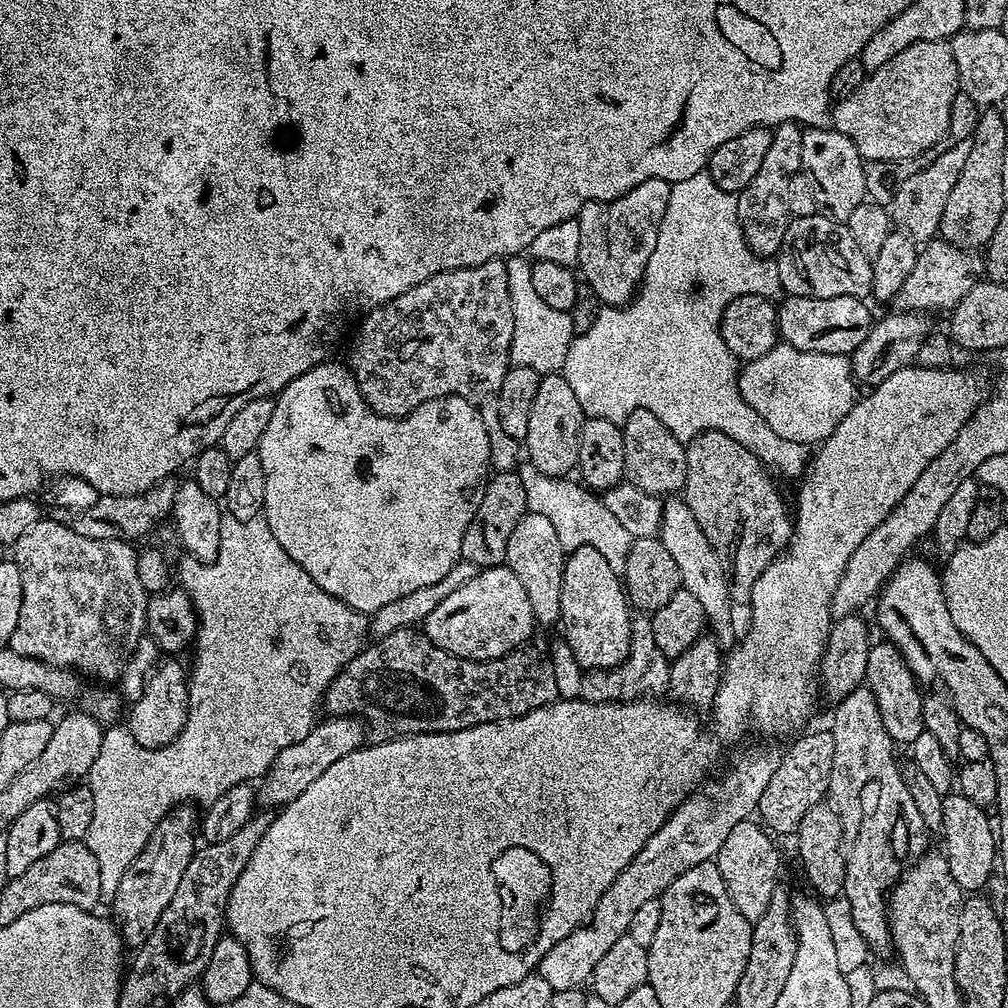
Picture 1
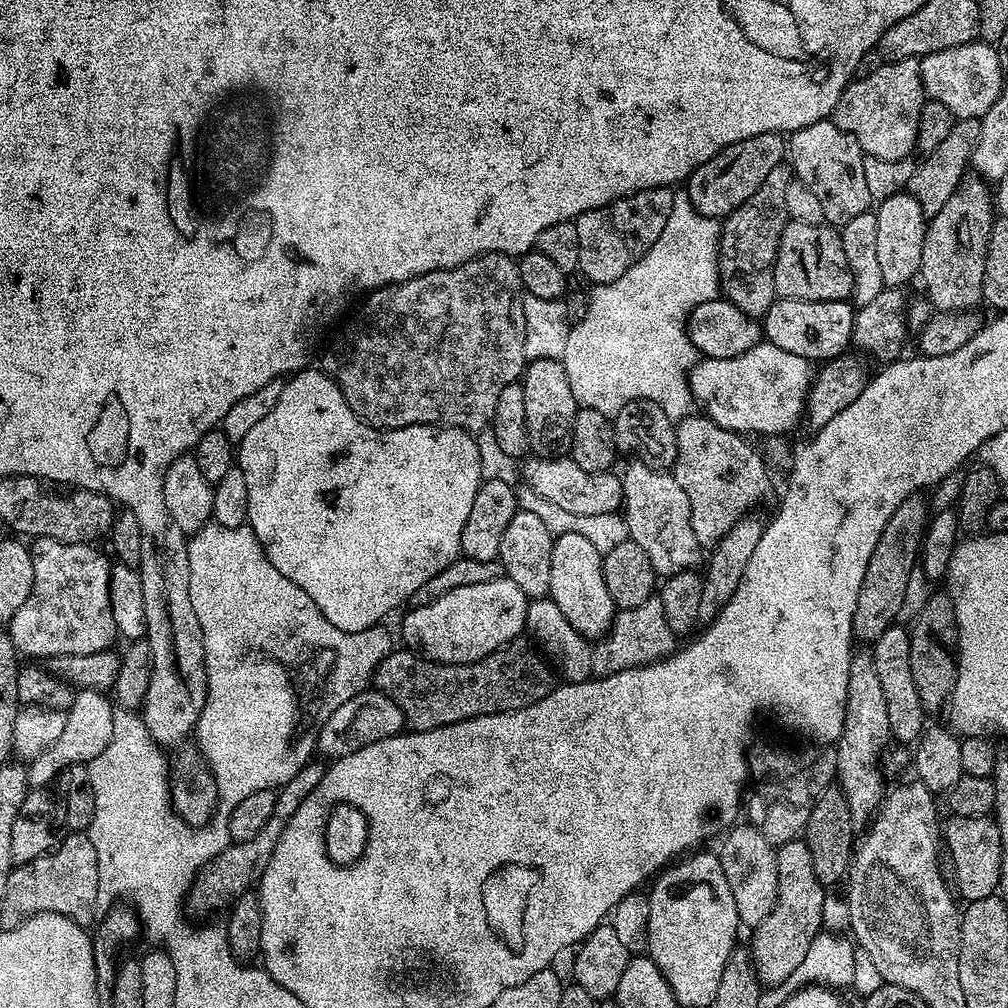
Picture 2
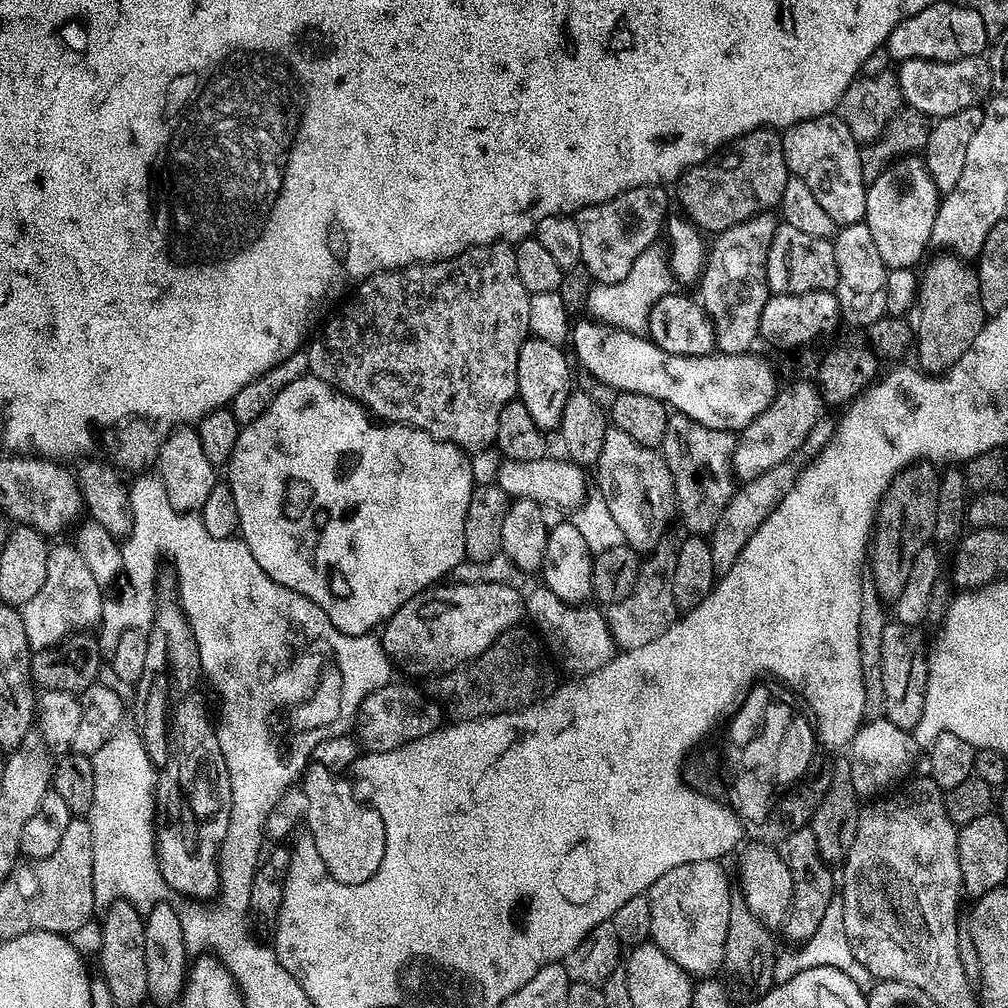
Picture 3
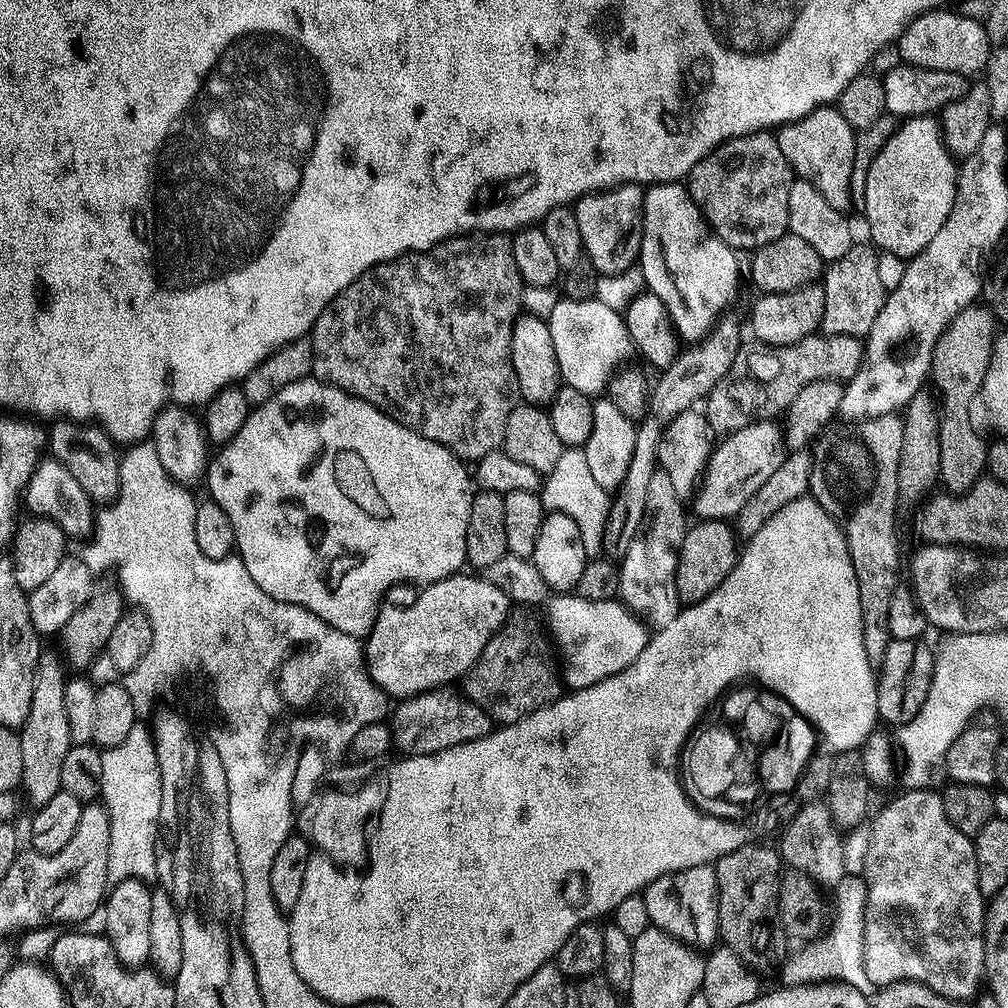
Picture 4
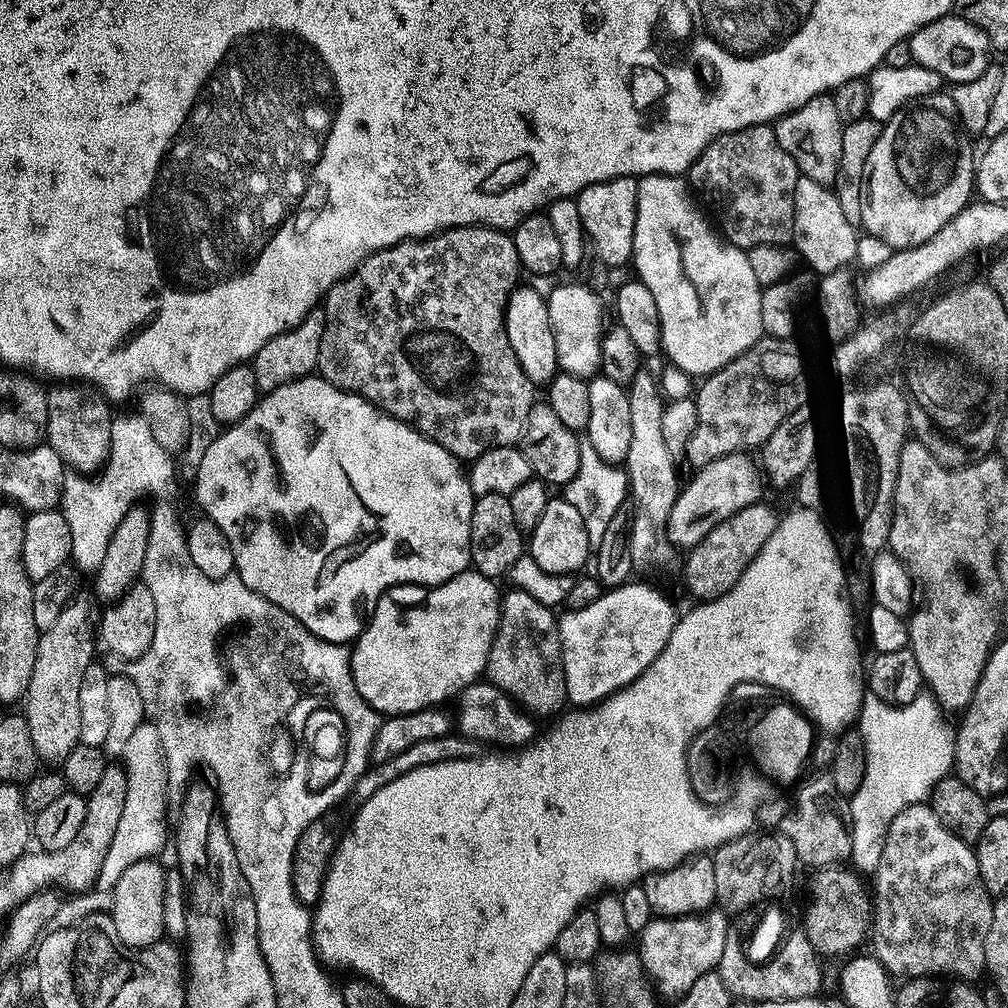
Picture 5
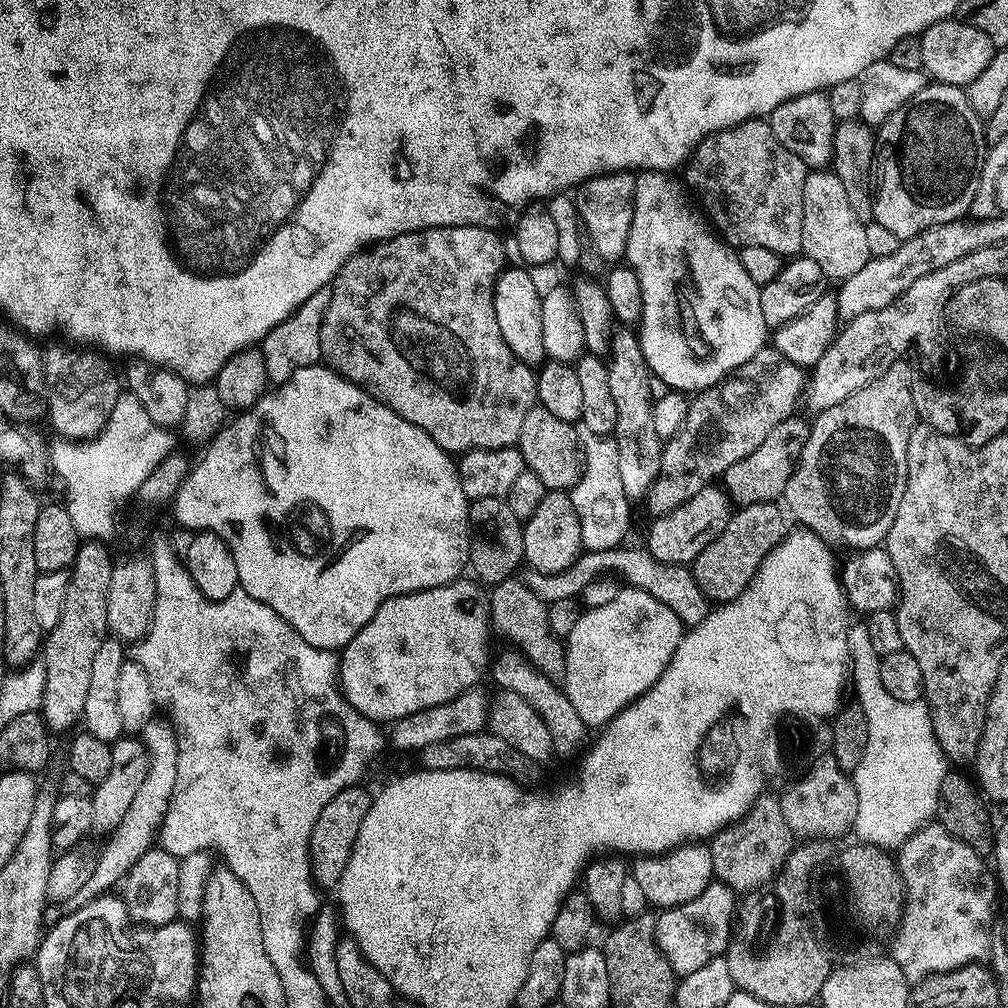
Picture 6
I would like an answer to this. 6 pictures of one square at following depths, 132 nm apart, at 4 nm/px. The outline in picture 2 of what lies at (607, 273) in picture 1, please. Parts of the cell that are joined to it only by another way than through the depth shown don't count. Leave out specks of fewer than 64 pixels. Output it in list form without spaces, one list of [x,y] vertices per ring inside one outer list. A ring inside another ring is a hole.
[[[671,187],[647,188],[576,217],[579,271],[584,272],[585,278],[592,280],[593,285],[609,284],[622,278],[622,274],[658,242],[658,234],[662,234],[662,226],[666,226],[666,218],[670,218],[673,195]]]

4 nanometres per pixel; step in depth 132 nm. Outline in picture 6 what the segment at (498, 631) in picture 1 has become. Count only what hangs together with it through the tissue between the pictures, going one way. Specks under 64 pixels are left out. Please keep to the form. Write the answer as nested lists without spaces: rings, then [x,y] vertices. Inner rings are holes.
[[[461,578],[451,584],[443,584],[437,588],[427,588],[421,592],[395,596],[386,602],[382,602],[382,606],[378,606],[374,618],[370,618],[370,622],[366,622],[366,626],[362,626],[362,630],[358,630],[358,634],[354,634],[354,638],[338,656],[338,687],[351,708],[361,712],[368,720],[395,722],[406,718],[410,714],[418,714],[418,710],[426,710],[450,702],[456,696],[461,696],[463,692],[467,692],[468,689],[477,687],[483,681],[480,679],[486,676],[490,668],[490,652],[488,656],[488,632],[490,636],[488,601],[485,589],[479,583],[469,580]]]

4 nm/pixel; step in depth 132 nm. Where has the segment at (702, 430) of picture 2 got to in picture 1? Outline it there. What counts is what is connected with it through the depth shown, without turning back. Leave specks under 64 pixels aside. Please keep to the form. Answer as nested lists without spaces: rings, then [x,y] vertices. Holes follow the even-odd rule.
[[[703,432],[687,441],[686,447],[686,482],[682,499],[690,506],[694,518],[698,518],[698,526],[702,526],[702,534],[706,534],[710,546],[714,546],[728,574],[733,597],[737,601],[747,601],[754,584],[791,541],[794,524],[789,512],[787,514],[788,508],[780,501],[780,492],[768,477],[769,469],[753,452],[746,450],[742,442],[734,442],[734,438],[726,438],[721,432]]]

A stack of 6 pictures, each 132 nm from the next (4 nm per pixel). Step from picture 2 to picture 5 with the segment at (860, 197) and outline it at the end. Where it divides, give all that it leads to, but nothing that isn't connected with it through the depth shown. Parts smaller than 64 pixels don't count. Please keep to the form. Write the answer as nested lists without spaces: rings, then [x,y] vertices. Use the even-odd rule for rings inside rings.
[[[831,95],[810,98],[798,110],[789,112],[775,121],[776,141],[790,158],[794,158],[800,175],[810,178],[819,184],[829,186],[837,183],[842,162],[842,130],[845,121],[840,119],[836,101]]]

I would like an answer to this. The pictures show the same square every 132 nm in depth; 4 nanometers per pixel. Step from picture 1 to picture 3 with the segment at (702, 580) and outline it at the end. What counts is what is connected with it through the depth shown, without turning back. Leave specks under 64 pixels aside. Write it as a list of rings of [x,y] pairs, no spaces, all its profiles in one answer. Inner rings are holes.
[[[615,426],[609,427],[606,442],[602,444],[600,460],[594,465],[596,480],[600,483],[598,494],[610,506],[610,514],[618,521],[622,529],[624,543],[630,548],[635,548],[637,553],[648,554],[661,547],[660,539],[668,532],[668,523],[674,520],[678,509],[676,506],[676,491],[670,470],[666,466],[663,455],[651,448],[644,448],[630,434]]]

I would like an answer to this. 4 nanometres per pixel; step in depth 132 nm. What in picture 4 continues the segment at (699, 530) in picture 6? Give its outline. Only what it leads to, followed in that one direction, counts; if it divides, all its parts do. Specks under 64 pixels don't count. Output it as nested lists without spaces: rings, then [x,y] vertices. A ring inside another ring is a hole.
[[[759,420],[756,424],[738,428],[727,433],[721,440],[724,441],[721,444],[719,441],[712,449],[712,456],[708,459],[708,471],[705,472],[702,485],[695,497],[697,517],[700,520],[731,521],[740,513],[742,506],[746,506],[746,502],[756,493],[758,486],[762,486],[762,482],[766,482],[766,478],[770,478],[770,474],[774,474],[774,470],[782,466],[786,455],[786,439],[781,425],[776,425],[772,420]]]

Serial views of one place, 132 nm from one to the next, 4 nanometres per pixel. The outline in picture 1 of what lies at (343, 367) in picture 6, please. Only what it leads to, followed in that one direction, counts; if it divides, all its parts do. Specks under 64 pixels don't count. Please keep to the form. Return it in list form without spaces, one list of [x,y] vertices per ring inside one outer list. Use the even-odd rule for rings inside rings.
[[[503,259],[491,260],[490,262],[482,262],[478,266],[434,274],[434,278],[426,278],[426,282],[406,290],[406,294],[398,294],[398,298],[372,309],[359,321],[359,324],[360,329],[357,330],[356,337],[352,340],[352,349],[348,352],[346,364],[352,369],[352,377],[358,382],[364,400],[380,416],[405,416],[410,414],[413,408],[422,406],[422,402],[430,402],[434,398],[442,398],[443,396],[461,396],[471,401],[475,401],[476,396],[489,395],[488,397],[491,397],[500,391],[502,378],[506,378],[508,373],[510,367],[508,351],[510,350],[510,342],[514,338],[514,310],[510,302],[507,263]]]

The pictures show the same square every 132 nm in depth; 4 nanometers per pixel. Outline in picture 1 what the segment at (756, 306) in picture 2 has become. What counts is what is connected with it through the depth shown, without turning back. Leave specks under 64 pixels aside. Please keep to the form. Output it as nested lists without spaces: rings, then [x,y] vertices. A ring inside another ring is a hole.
[[[777,124],[771,129],[770,147],[766,158],[758,166],[758,174],[736,196],[738,218],[744,231],[744,241],[758,256],[772,258],[777,255],[787,226],[793,220],[790,210],[790,178],[801,171],[802,138],[805,129],[798,124]]]

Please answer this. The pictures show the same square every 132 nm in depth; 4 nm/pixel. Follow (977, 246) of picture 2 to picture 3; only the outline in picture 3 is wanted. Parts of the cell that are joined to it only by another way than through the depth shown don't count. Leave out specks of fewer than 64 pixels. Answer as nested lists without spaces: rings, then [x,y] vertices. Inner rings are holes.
[[[950,254],[930,260],[918,280],[916,354],[918,352],[918,362],[923,369],[946,370],[973,344],[984,325],[986,313],[981,304],[976,272],[971,265],[966,266]]]

